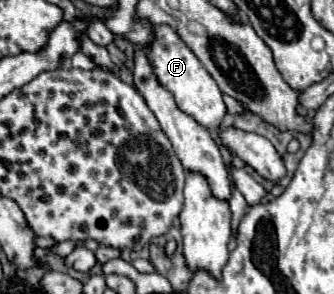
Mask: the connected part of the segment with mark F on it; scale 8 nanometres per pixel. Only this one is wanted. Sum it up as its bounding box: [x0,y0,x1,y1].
[148,25,227,133]

